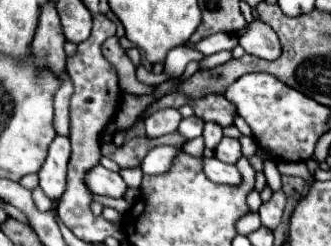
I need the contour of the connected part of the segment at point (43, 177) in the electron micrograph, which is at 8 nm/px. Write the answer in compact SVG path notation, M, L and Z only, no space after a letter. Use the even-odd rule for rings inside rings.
M56 135L48 147L48 155L38 171L40 187L48 197L58 201L66 189L66 163L70 157L70 147L64 145L64 137Z

